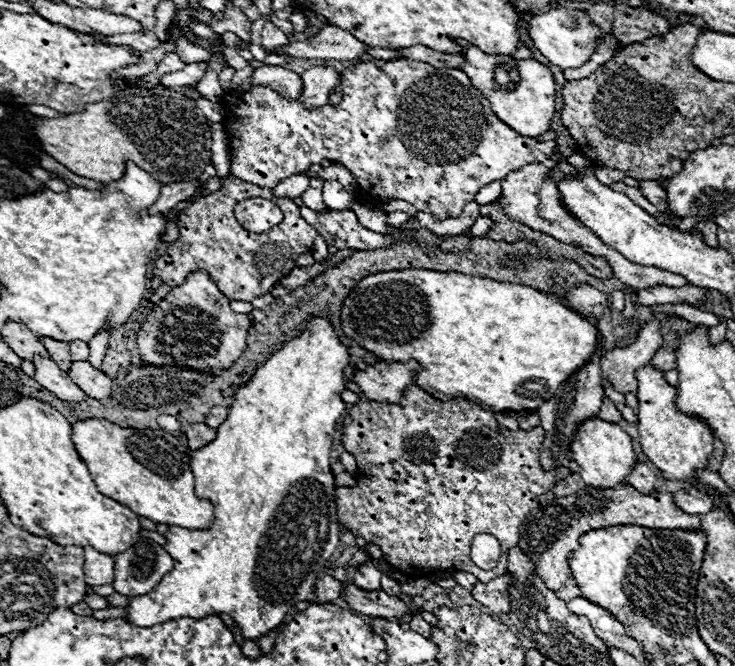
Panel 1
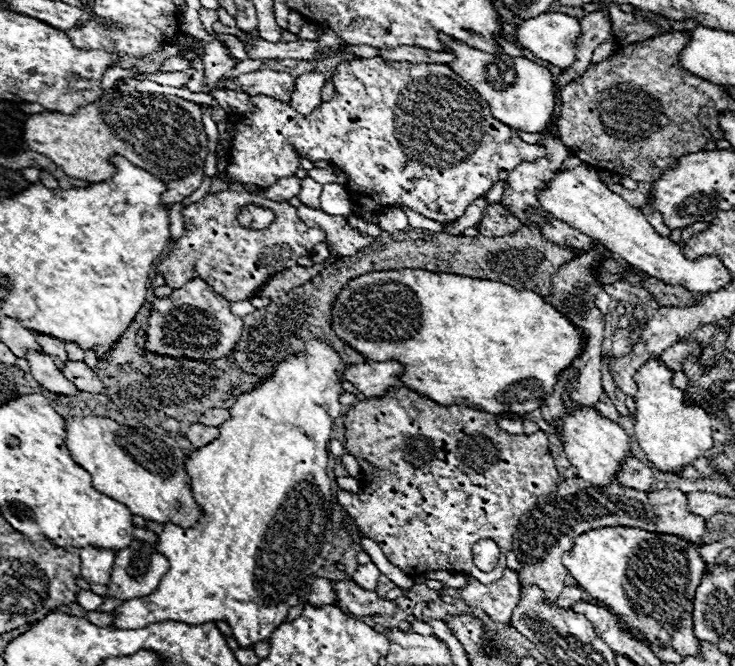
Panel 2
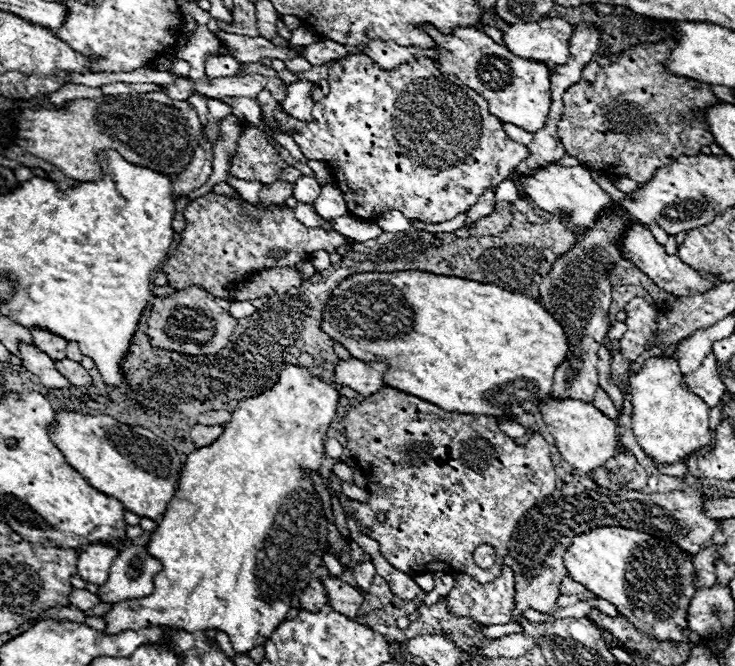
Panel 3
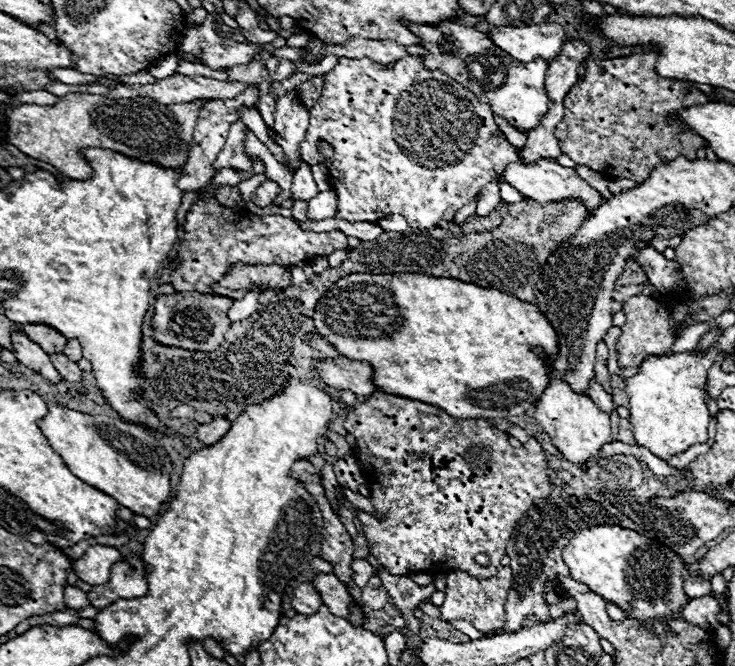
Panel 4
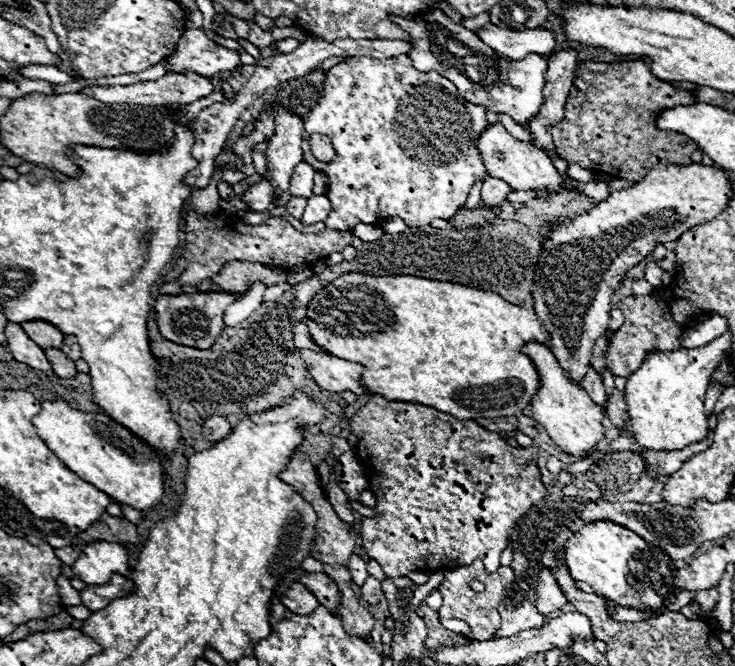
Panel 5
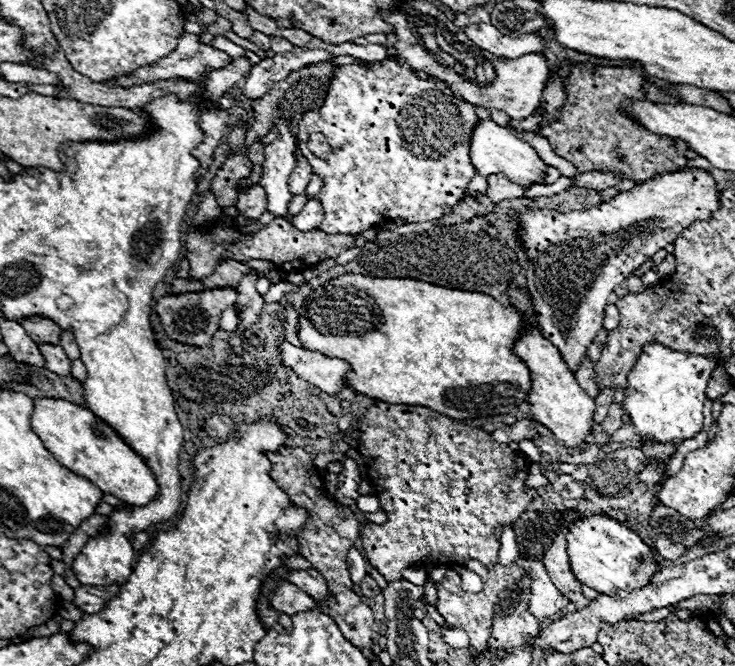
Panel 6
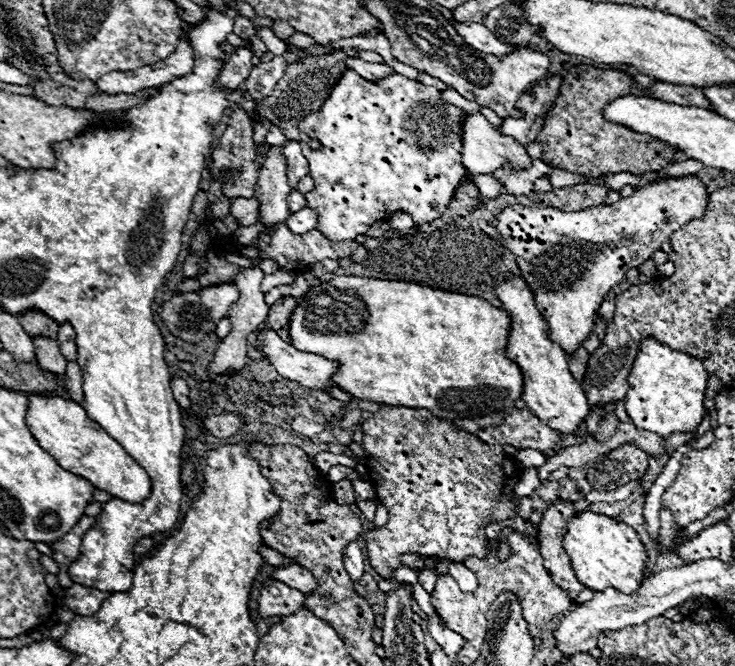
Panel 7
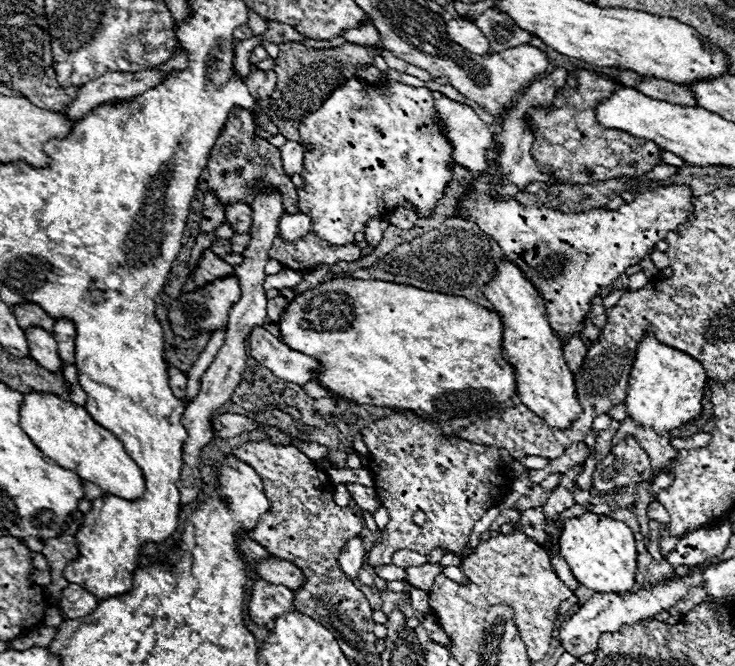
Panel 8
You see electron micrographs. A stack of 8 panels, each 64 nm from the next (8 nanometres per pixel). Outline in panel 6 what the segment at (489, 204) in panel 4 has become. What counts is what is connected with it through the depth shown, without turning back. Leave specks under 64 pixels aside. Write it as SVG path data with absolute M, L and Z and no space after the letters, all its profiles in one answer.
M492 174L488 176L488 192L486 196L492 202L502 202L508 198L520 198L524 196L524 192L528 190L528 186L520 186L512 180L508 180L504 174Z

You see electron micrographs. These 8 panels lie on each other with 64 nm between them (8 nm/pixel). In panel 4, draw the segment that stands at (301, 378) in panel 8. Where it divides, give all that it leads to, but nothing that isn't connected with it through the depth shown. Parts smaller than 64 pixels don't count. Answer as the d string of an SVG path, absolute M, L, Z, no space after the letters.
M326 358L316 364L320 380L336 390L352 390L356 396L370 396L376 386L372 384L372 368L366 362L346 358Z

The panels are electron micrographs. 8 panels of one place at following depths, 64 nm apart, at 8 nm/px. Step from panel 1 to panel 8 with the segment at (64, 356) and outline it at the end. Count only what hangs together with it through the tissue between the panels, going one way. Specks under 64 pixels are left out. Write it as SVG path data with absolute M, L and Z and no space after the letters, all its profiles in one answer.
M22 302L18 306L12 306L12 314L18 322L18 326L22 328L28 328L28 326L40 326L48 332L52 332L52 326L54 326L54 318L48 316L38 304L32 304L32 302Z

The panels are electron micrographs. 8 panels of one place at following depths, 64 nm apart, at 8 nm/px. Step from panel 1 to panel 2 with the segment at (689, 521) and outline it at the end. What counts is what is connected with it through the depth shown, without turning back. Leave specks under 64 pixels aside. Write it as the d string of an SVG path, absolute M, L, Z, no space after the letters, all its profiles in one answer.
M604 486L598 488L598 498L592 498L586 490L572 494L572 496L558 496L556 492L548 494L548 496L540 496L538 504L522 516L518 530L514 532L514 542L512 542L512 552L516 554L518 562L520 562L520 572L518 572L518 580L520 586L532 586L536 584L538 588L544 590L546 602L552 606L558 598L558 594L564 588L564 578L568 576L566 566L562 564L562 554L568 552L574 546L574 538L586 530L592 528L604 528L604 526L630 526L630 528L640 528L640 530L648 530L648 532L658 532L658 534L674 534L680 536L682 540L688 540L692 544L700 544L702 536L706 534L706 520L700 518L698 514L692 514L688 510L688 498L682 490L660 490L660 492L640 492L640 490L632 490L632 488L622 488L622 486Z

